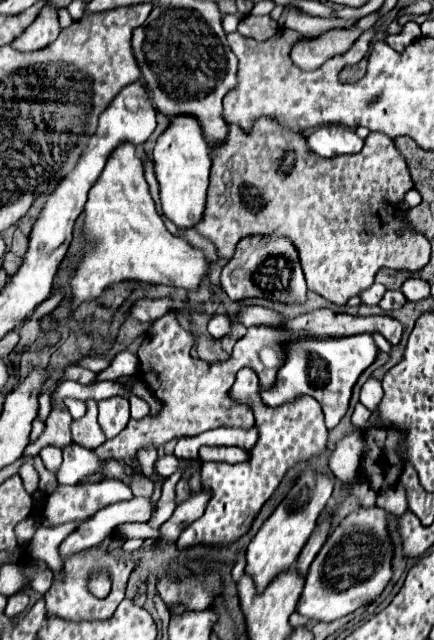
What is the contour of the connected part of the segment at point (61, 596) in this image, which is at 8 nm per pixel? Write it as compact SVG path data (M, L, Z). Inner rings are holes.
M110 538L104 540L100 546L96 546L92 550L84 550L84 552L70 554L70 556L64 558L60 572L54 574L54 582L52 582L51 588L44 596L48 614L64 618L64 620L72 620L72 622L76 622L76 620L108 620L108 618L112 618L112 614L116 612L118 604L124 598L128 578L130 578L132 570L136 568L136 564L128 562L128 560L122 560L122 558L118 560L116 556L112 556L108 552L108 544L110 544ZM94 568L106 568L112 574L112 592L104 600L92 598L92 594L86 588L88 572L94 570Z

